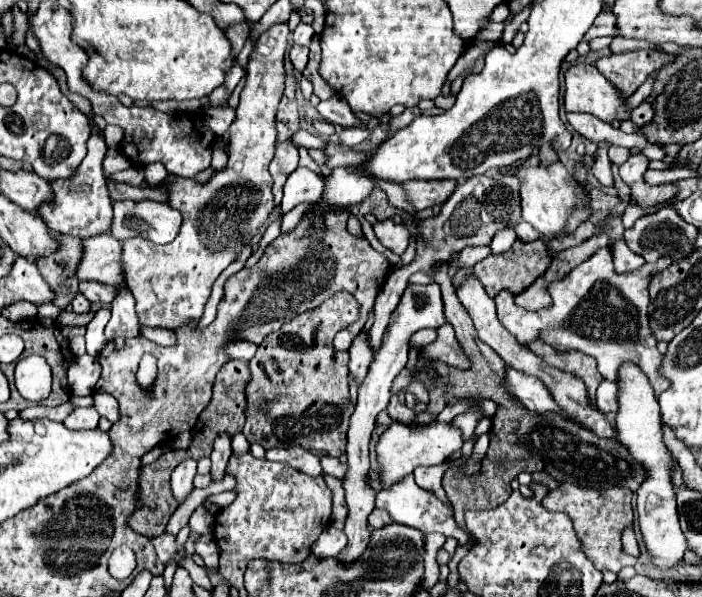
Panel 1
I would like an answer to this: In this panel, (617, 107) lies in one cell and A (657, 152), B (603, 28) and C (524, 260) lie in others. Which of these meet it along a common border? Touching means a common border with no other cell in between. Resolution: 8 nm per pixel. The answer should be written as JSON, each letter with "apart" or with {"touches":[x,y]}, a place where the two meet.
{"A":{"touches":[590,114]},"B":"apart","C":"apart"}

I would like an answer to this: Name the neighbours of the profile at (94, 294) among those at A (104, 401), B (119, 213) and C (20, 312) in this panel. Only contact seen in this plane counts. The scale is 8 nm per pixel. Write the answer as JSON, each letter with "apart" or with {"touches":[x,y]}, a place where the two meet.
{"A":"apart","B":"apart","C":"apart"}

